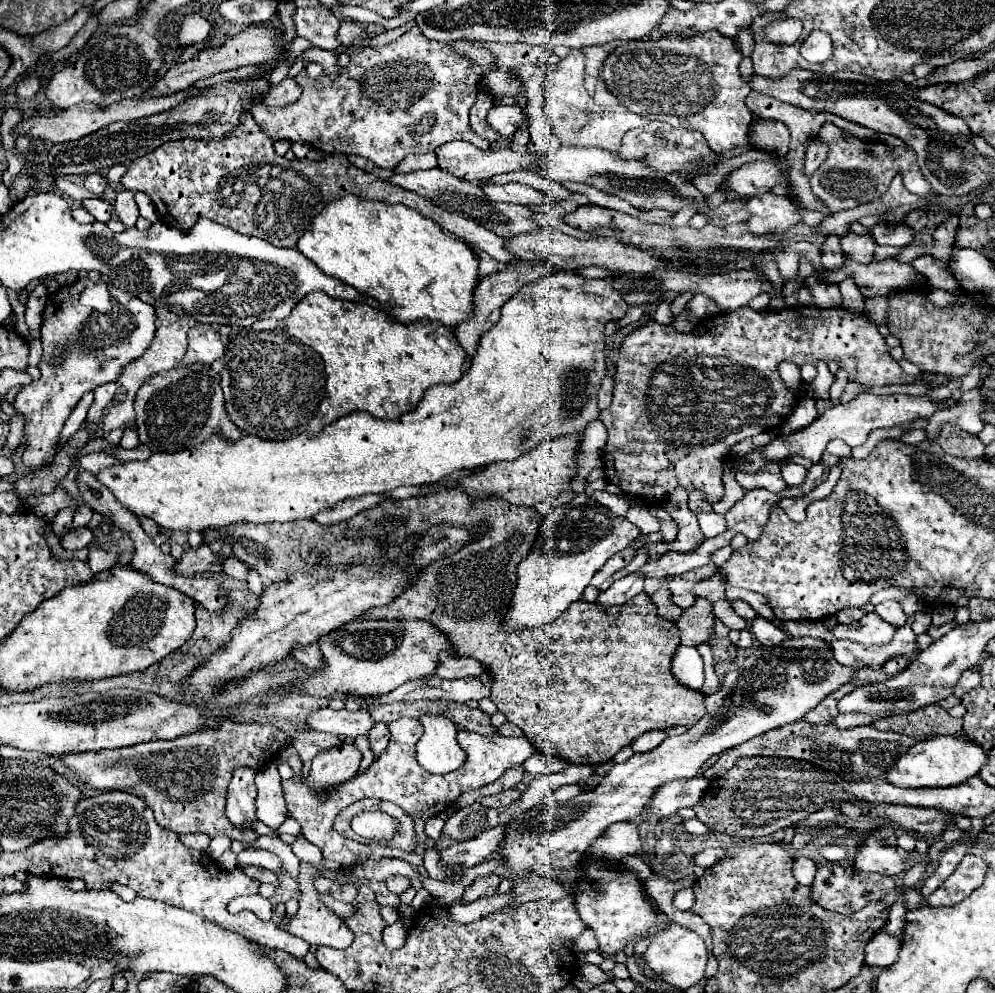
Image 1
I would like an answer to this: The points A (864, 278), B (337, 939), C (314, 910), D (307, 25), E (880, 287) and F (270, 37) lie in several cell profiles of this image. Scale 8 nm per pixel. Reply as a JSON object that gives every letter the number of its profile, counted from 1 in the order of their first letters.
{"A":1,"B":2,"C":2,"D":3,"E":1,"F":4}

